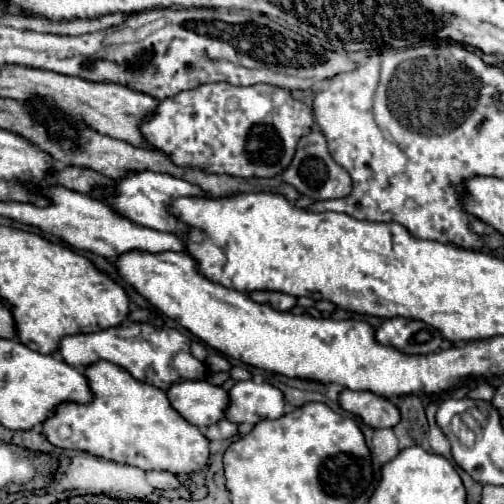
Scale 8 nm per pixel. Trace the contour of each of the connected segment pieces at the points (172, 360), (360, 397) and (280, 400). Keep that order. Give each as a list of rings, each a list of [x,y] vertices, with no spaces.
[[[121,324],[115,328],[107,328],[101,332],[93,334],[73,334],[61,340],[59,354],[63,360],[73,366],[73,368],[87,368],[99,360],[113,362],[131,376],[135,376],[139,382],[155,384],[161,390],[171,388],[177,382],[183,380],[205,380],[207,376],[207,366],[199,362],[191,352],[189,352],[189,336],[181,334],[179,330],[169,330],[169,328],[155,328],[151,324]]]
[[[343,390],[339,404],[343,410],[359,416],[371,428],[393,428],[401,420],[395,402],[367,390],[365,392]]]
[[[237,382],[229,390],[229,408],[225,416],[235,424],[257,424],[259,420],[275,420],[285,414],[285,396],[267,382]]]

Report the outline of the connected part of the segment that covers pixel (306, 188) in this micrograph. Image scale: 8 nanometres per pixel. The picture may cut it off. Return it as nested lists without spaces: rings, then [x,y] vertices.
[[[311,132],[309,136],[299,140],[297,154],[289,168],[283,172],[283,180],[295,186],[303,196],[311,200],[329,200],[329,198],[345,198],[351,192],[351,178],[345,168],[341,168],[329,154],[327,142],[321,132]]]

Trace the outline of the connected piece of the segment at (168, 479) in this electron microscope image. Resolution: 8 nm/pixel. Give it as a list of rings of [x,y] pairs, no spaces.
[[[149,472],[147,480],[157,490],[177,490],[177,488],[181,488],[181,482],[171,472]]]

